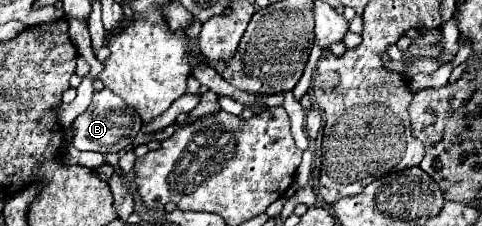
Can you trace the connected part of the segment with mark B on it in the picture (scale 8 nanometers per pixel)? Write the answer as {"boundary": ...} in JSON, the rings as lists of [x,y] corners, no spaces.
{"boundary":[[[105,88],[93,94],[89,108],[73,122],[73,128],[75,128],[75,136],[71,144],[77,150],[119,152],[119,150],[125,150],[129,144],[133,144],[137,132],[141,130],[141,118],[131,106],[127,106],[127,102],[123,102],[117,94]]]}

